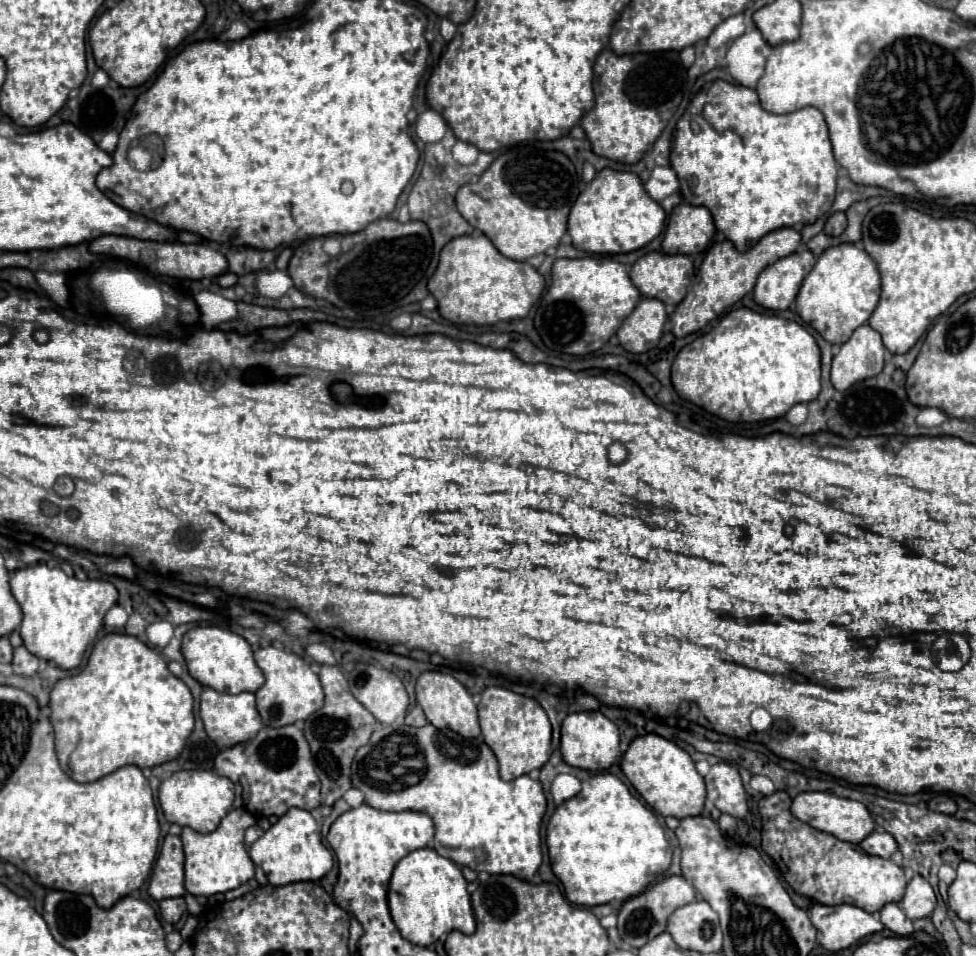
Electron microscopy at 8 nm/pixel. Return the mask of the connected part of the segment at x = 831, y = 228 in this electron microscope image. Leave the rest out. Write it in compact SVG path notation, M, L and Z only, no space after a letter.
M833 213L827 223L825 223L825 233L831 235L831 237L839 237L847 227L847 219L845 219L845 213Z

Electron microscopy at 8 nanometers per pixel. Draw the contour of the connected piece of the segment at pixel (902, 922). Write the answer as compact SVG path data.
M887 903L881 909L881 923L895 935L911 935L913 933L913 921L903 913L899 903Z

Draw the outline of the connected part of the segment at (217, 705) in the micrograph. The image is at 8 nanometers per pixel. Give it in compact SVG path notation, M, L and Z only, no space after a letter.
M205 687L203 695L201 695L199 715L203 719L203 725L205 725L205 731L207 731L209 739L221 749L227 749L227 747L233 747L241 741L253 739L259 733L259 729L263 727L261 717L255 709L255 695L253 693L229 695L229 693L217 693L215 689Z

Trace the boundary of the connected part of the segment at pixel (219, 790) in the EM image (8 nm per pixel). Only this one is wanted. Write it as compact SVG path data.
M177 771L161 781L159 785L159 803L163 815L169 823L177 823L181 827L191 827L199 833L211 833L217 829L219 821L229 813L233 805L233 783L227 777L217 775L215 771Z

